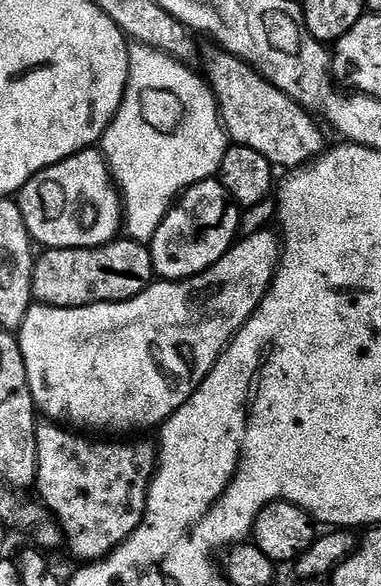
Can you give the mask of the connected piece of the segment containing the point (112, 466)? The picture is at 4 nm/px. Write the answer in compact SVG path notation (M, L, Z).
M44 422L37 427L38 466L34 488L40 491L38 496L44 507L60 521L67 547L72 547L73 554L80 562L95 562L103 560L122 541L128 540L142 522L148 501L148 485L152 483L152 474L156 471L158 452L153 445L151 448L148 444L95 444L84 436L87 435L77 434L52 422Z

